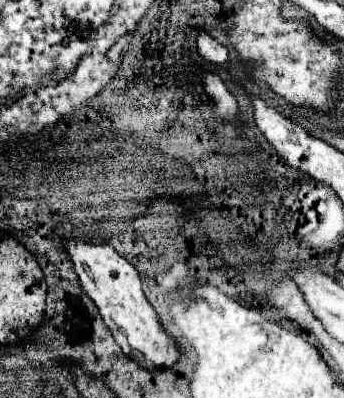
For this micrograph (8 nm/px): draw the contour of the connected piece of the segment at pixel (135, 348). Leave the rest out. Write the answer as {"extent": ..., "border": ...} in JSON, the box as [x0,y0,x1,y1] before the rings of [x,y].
{"extent":[61,239,179,369],"border":[[[63,239],[61,245],[69,261],[73,263],[83,291],[95,301],[105,325],[111,329],[123,353],[141,363],[143,369],[159,369],[161,365],[171,367],[179,359],[179,353],[173,339],[163,333],[157,313],[143,293],[137,269],[111,245],[95,245],[77,239]]]}

